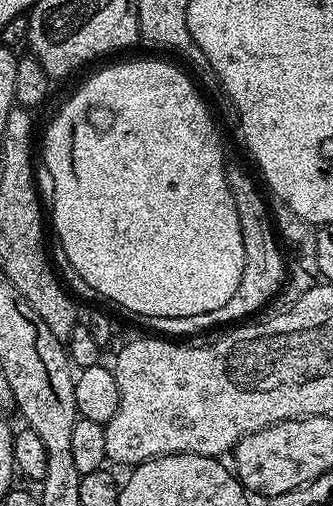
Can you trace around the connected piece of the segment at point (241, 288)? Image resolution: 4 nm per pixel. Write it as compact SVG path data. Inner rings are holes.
M229 166L227 168L228 173L228 187L230 190L232 190L232 196L234 197L234 209L238 209L238 225L242 229L242 249L244 250L244 268L242 269L242 281L238 285L238 289L234 289L234 297L230 297L230 301L226 301L226 305L220 306L219 309L210 309L210 313L198 313L194 317L150 317L146 320L146 326L149 327L149 332L155 333L157 336L160 337L188 337L184 335L200 335L203 333L203 331L208 331L211 329L211 327L220 327L223 328L225 325L236 325L239 324L241 321L247 320L249 317L255 316L252 315L255 313L255 311L260 311L269 306L271 304L272 299L275 295L277 295L280 291L280 288L283 287L284 281L286 278L286 255L285 252L282 250L281 244L278 242L278 236L276 233L276 229L274 226L274 219L273 216L270 214L270 207L268 211L268 203L266 200L263 199L262 196L260 196L260 191L258 188L255 187L254 184L252 184L252 179L250 176L247 175L246 172L243 171L240 167L232 167Z

